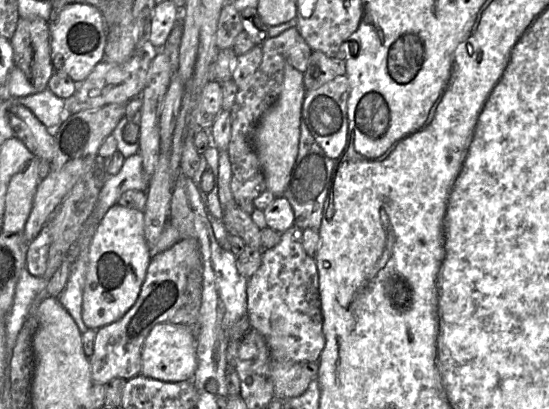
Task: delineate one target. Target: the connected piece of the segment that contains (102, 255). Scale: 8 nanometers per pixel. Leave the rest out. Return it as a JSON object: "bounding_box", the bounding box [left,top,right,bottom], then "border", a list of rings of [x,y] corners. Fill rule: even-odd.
{"bounding_box":[82,205,152,329],"border":[[[113,205],[100,222],[89,248],[82,318],[90,329],[120,320],[135,304],[152,259],[144,235],[144,212]]]}

